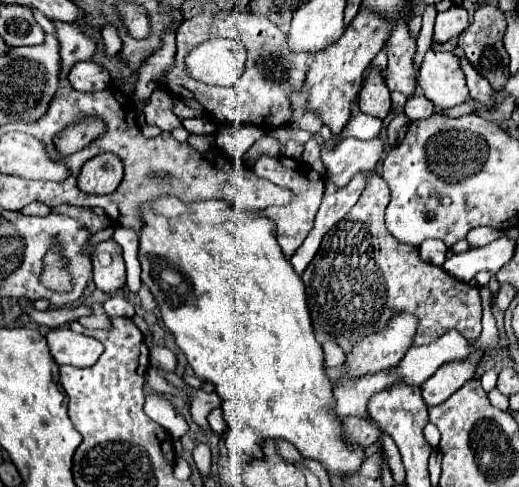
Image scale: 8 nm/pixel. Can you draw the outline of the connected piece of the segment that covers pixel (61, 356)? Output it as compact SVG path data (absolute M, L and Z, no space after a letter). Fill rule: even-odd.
M56 327L48 335L48 347L56 363L72 367L92 367L100 359L104 347L100 341L74 333L68 327Z

